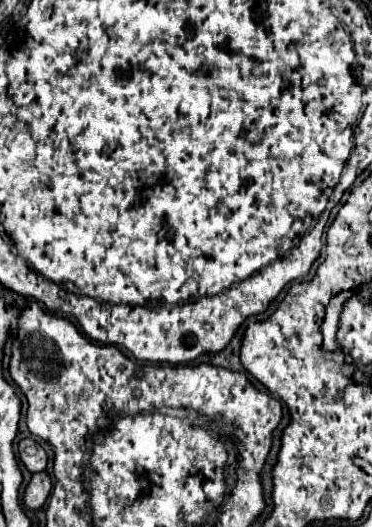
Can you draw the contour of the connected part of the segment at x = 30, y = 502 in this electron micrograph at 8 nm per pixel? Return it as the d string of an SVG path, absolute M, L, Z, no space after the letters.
M46 471L36 473L36 475L32 475L32 481L28 483L28 487L24 491L22 505L26 509L30 509L30 511L36 511L36 509L40 509L44 505L46 497L50 495L50 491L52 491L52 479L50 479L50 475Z

